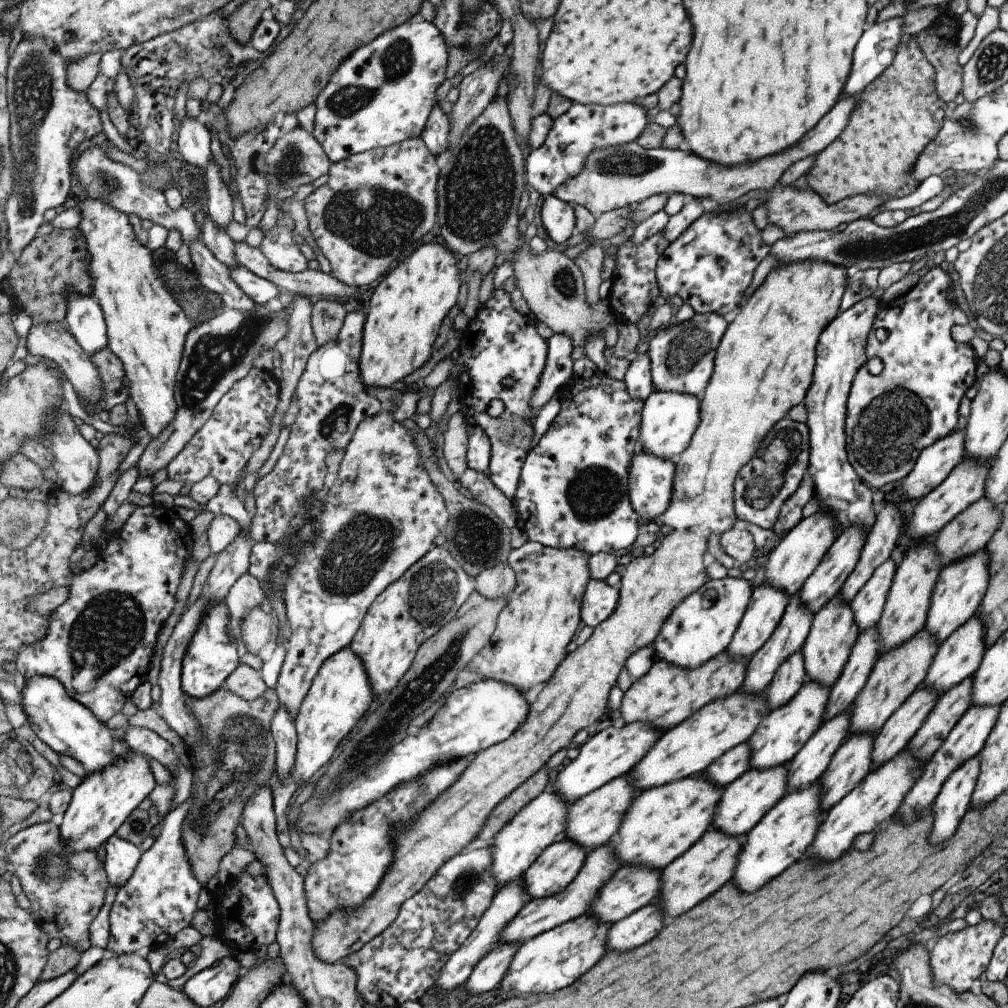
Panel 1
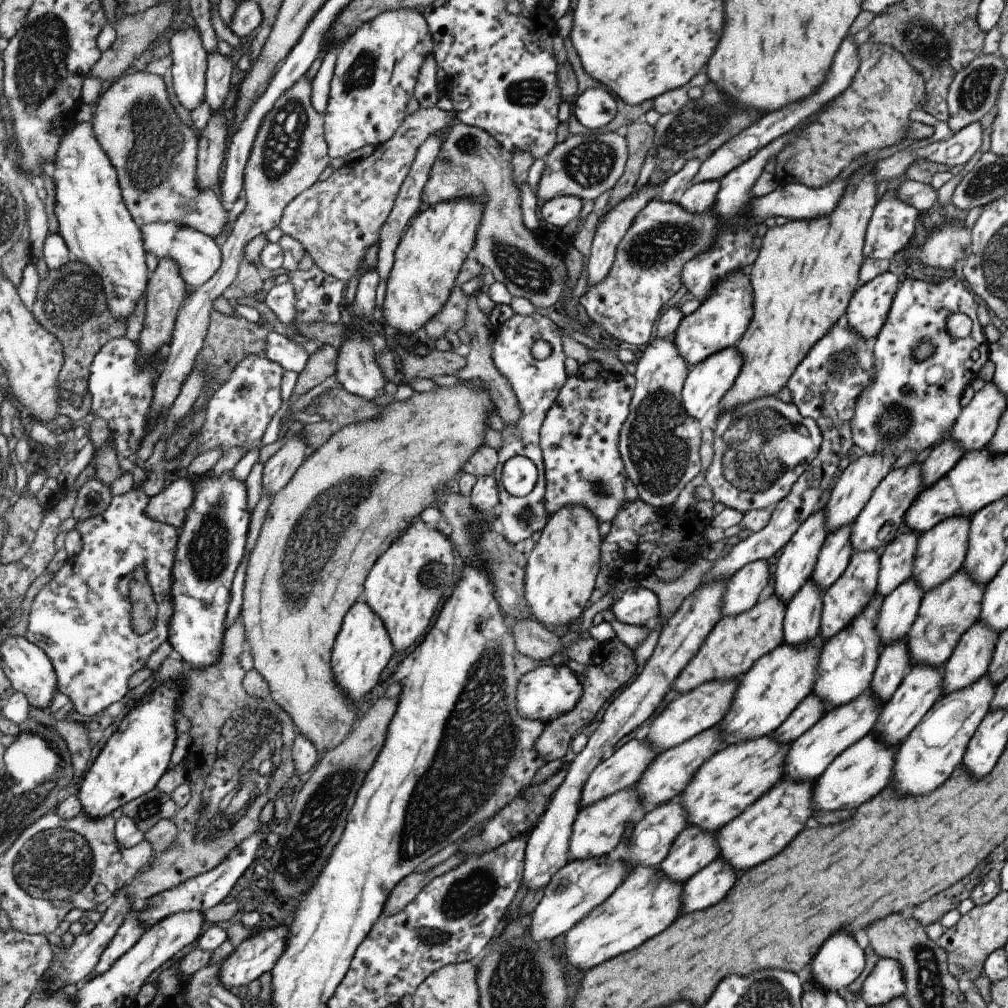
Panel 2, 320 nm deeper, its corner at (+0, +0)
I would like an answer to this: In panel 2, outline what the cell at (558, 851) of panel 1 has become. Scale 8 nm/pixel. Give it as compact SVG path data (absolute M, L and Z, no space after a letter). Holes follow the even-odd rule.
M633 786L581 807L573 821L568 842L570 858L583 860L587 857L607 855L610 850L613 850L619 844L619 841L629 832L630 827L642 814L640 798Z

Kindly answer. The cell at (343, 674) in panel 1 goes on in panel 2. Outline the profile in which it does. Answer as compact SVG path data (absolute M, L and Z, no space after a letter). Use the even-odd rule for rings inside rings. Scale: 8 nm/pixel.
M361 598L345 617L344 626L337 637L332 654L336 681L344 688L346 697L352 703L359 702L367 692L371 692L377 686L381 678L381 670L391 660L391 656L393 656L393 647L381 617L367 601Z

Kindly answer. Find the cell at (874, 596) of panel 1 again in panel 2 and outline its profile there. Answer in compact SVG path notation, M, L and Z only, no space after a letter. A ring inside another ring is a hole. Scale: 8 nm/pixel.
M908 531L893 537L879 551L876 592L888 595L898 584L911 578L920 533Z

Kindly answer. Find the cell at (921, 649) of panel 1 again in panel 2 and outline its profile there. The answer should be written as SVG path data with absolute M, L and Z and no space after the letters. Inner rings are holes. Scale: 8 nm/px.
M960 568L941 584L923 592L915 620L905 636L911 667L919 663L943 666L961 635L978 620L985 589L986 585L974 581Z

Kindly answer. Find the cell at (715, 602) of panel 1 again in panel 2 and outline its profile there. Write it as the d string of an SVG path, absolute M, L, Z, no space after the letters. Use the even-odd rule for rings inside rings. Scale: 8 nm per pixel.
M765 560L745 564L728 578L720 606L722 617L738 615L757 602L761 590L771 579L769 565Z

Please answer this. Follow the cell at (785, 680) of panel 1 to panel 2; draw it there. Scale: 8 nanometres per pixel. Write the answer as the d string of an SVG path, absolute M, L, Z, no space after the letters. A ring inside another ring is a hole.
M807 579L786 602L782 620L783 643L805 644L820 632L822 594L822 590Z

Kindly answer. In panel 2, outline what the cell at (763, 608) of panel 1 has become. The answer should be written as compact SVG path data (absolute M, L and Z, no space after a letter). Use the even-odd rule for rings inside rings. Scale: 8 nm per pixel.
M822 508L806 516L805 520L801 521L799 528L793 533L793 536L787 541L787 544L782 546L781 555L775 562L775 573L771 577L773 580L773 594L785 604L810 578L825 537L825 513Z

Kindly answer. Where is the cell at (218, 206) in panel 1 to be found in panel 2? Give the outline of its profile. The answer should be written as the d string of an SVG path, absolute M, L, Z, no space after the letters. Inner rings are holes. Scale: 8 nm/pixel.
M218 51L208 53L205 99L211 105L212 114L222 111L223 104L229 98L237 74L235 59L235 56L225 56Z

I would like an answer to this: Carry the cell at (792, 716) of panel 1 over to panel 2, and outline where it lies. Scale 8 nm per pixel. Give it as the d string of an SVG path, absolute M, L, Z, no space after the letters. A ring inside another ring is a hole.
M873 593L869 602L864 606L849 624L845 625L836 635L828 638L821 646L817 667L817 678L814 680L812 692L818 696L826 712L829 709L847 704L870 688L870 682L880 655L881 646L876 622L884 596Z

